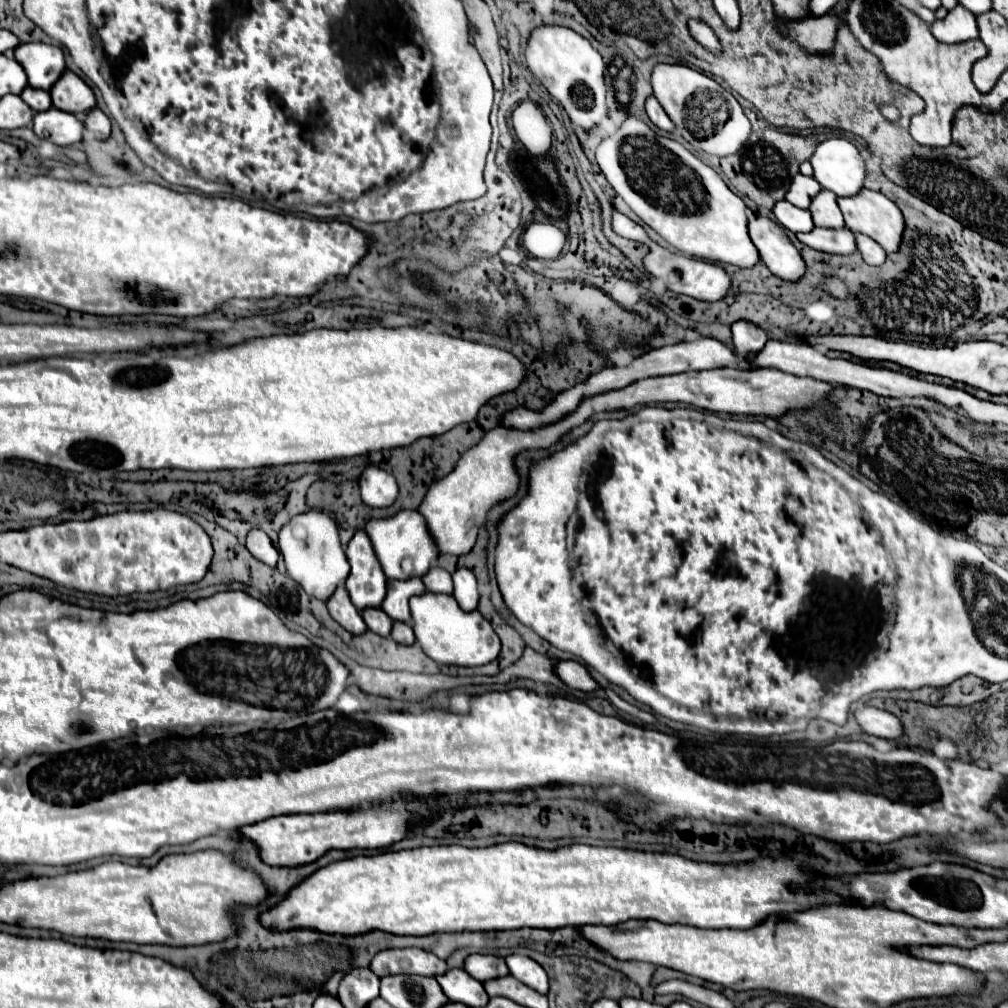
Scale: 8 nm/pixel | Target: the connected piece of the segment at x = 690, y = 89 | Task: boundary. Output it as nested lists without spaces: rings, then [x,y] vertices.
[[[657,64],[651,74],[651,86],[655,98],[679,128],[681,136],[691,144],[691,148],[721,158],[737,154],[747,146],[751,136],[749,118],[745,116],[735,96],[711,76],[681,64]]]

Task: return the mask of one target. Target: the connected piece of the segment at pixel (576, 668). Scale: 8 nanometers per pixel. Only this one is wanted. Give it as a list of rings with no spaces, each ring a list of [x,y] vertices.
[[[559,660],[555,662],[555,674],[561,682],[565,682],[573,690],[581,692],[593,692],[597,688],[597,682],[589,676],[587,668],[575,660]]]

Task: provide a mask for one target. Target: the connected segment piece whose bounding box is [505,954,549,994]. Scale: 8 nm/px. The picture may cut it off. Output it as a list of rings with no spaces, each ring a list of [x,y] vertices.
[[[513,954],[513,956],[507,956],[505,962],[511,970],[511,976],[515,976],[519,982],[527,984],[529,988],[537,990],[539,994],[547,994],[547,990],[549,990],[547,972],[535,960],[521,956],[521,954]]]

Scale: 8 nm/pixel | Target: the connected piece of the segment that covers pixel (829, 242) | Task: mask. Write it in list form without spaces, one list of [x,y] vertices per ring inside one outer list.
[[[813,228],[807,234],[797,234],[799,242],[827,254],[853,254],[857,250],[853,232],[841,228],[841,230],[829,230],[829,228]]]

